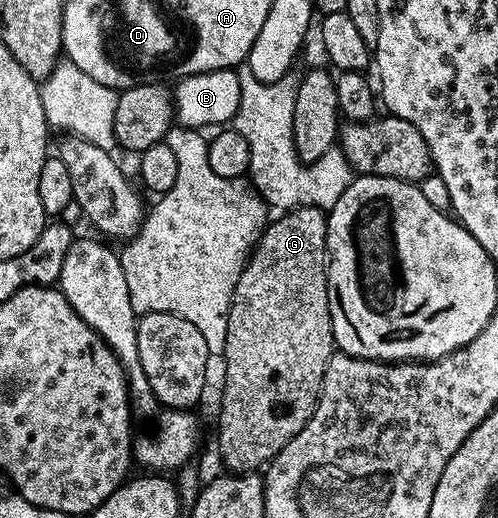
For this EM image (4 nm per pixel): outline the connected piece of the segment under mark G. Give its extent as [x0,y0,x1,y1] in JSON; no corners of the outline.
[220,207,336,474]

